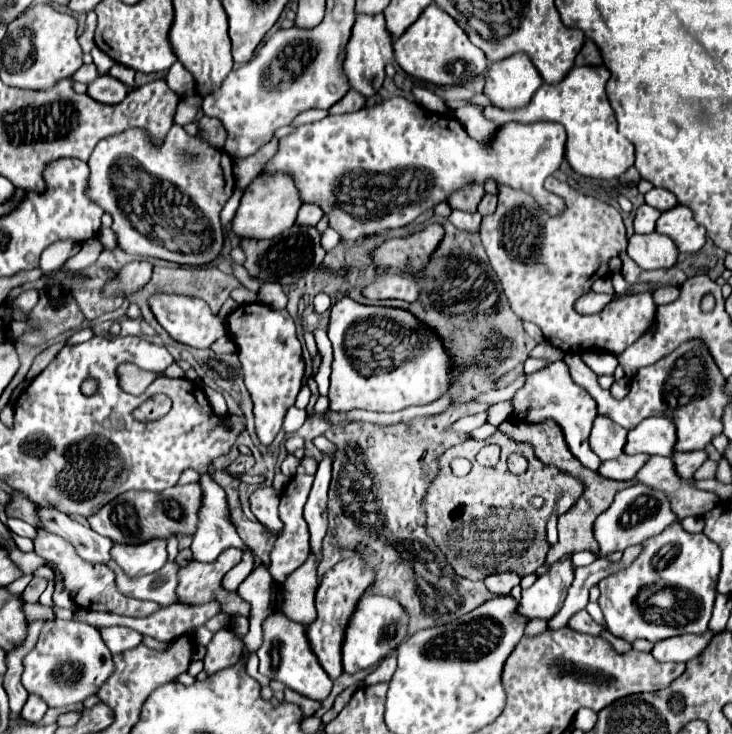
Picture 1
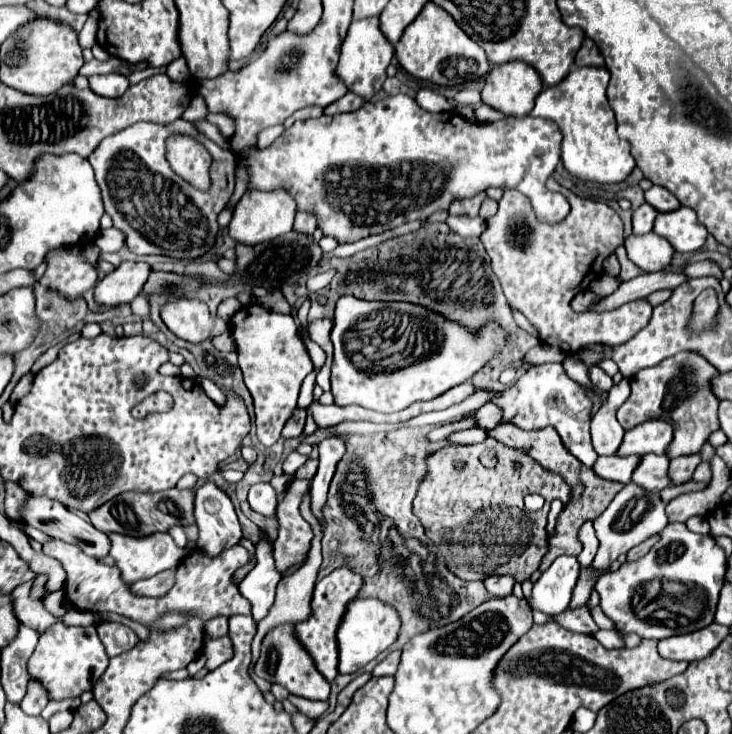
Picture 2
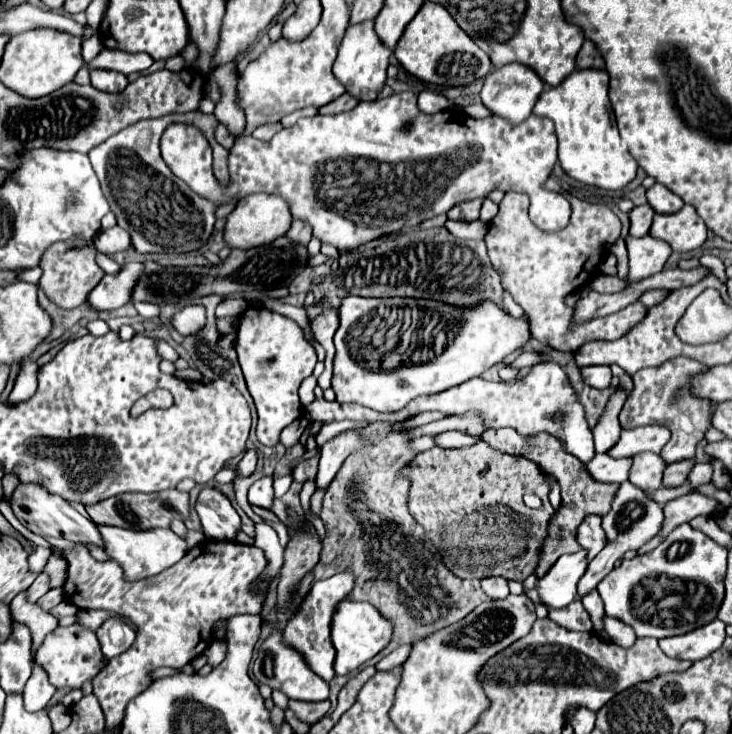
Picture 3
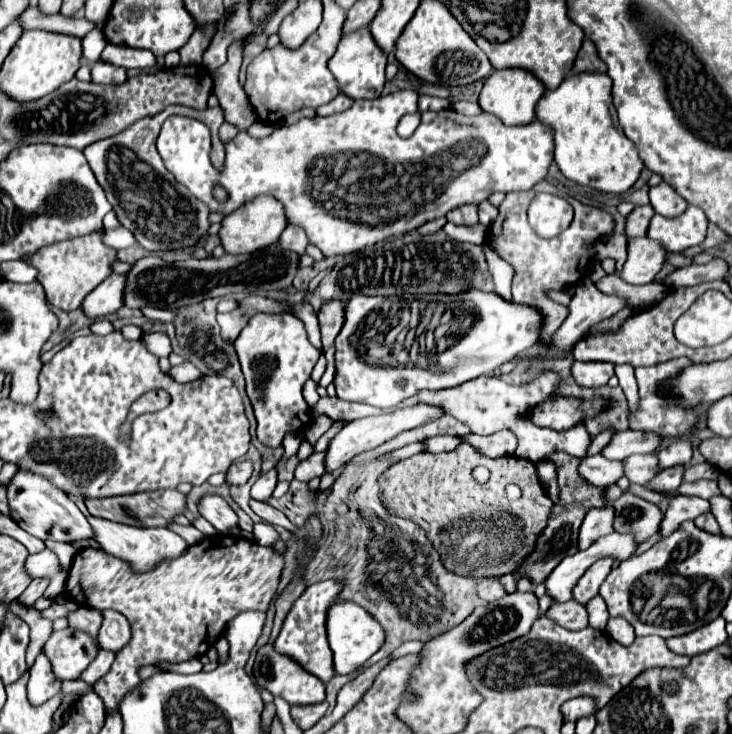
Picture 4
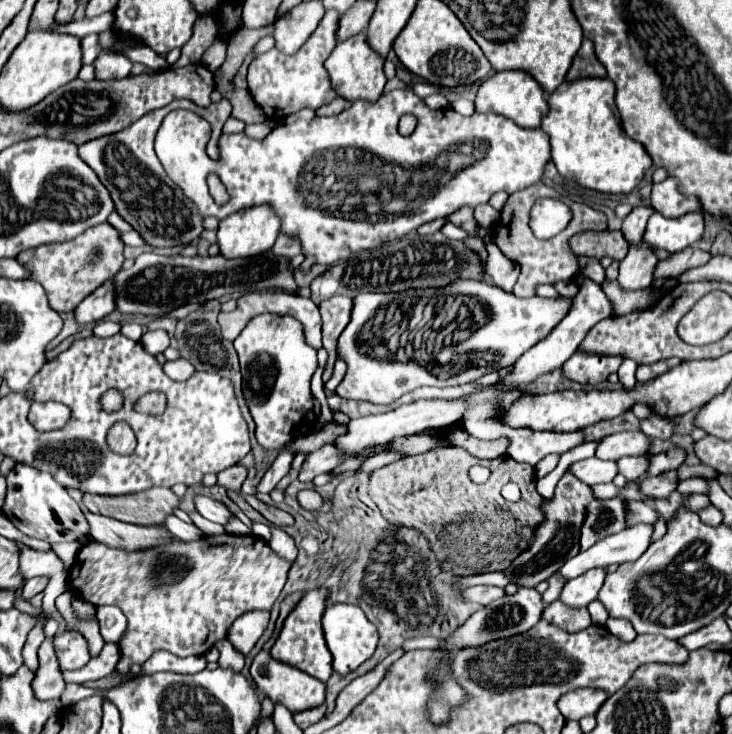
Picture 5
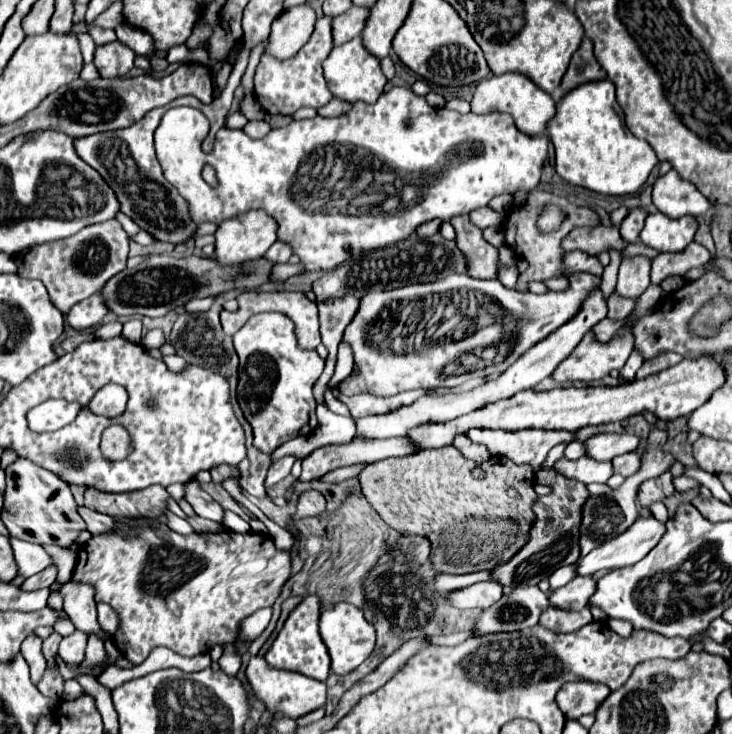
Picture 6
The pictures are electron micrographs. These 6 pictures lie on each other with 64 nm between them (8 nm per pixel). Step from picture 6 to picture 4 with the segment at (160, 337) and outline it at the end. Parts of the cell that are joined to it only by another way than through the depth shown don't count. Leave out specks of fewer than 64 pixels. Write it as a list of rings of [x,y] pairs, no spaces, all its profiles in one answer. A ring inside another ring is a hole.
[[[161,332],[146,333],[142,336],[148,351],[162,358],[162,356],[170,356],[172,348],[170,348],[170,340],[168,336]]]

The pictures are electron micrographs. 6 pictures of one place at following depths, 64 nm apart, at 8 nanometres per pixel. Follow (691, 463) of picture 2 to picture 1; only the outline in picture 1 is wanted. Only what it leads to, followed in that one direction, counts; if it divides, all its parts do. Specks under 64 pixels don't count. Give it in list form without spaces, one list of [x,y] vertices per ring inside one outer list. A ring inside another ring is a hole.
[[[694,450],[694,452],[676,452],[674,454],[674,462],[676,462],[676,470],[680,472],[680,476],[684,478],[692,478],[694,472],[708,460],[708,452],[706,450]]]

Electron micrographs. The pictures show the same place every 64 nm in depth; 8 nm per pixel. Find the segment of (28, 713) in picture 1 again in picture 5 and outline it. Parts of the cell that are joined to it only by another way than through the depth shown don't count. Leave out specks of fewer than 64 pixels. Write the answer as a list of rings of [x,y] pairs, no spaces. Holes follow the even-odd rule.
[[[46,638],[44,644],[38,650],[38,670],[34,672],[32,680],[32,690],[38,700],[50,700],[50,698],[60,698],[64,692],[64,678],[62,672],[58,670],[56,664],[56,654],[52,652],[52,638]]]

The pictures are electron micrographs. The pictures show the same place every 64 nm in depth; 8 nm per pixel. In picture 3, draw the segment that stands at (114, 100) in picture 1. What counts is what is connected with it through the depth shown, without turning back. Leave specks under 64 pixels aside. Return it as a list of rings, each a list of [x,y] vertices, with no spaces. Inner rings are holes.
[[[96,70],[96,72],[90,72],[90,80],[92,80],[92,86],[102,92],[122,92],[128,86],[128,78],[120,72]]]

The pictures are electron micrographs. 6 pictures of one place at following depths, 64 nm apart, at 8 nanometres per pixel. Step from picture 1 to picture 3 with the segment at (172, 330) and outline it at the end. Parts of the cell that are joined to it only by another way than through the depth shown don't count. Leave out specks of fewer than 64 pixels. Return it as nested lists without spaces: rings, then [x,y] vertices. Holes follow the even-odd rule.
[[[190,304],[172,316],[172,326],[182,336],[198,334],[206,324],[206,310],[202,304]]]

